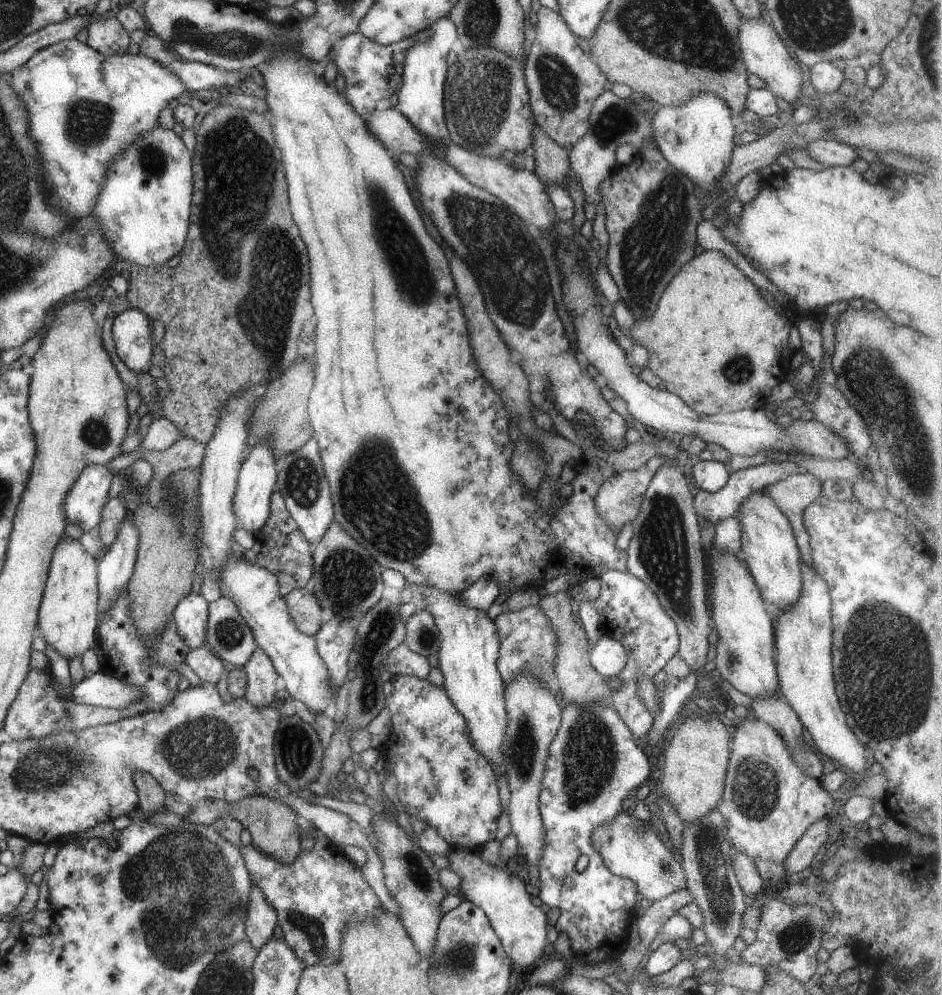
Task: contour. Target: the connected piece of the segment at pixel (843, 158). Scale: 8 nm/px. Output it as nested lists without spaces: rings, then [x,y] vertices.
[[[812,140],[805,148],[810,158],[820,162],[822,166],[851,166],[856,161],[856,147],[837,140]]]

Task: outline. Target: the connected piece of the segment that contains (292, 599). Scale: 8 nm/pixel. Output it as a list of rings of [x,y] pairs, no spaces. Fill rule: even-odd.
[[[305,588],[294,589],[285,598],[288,612],[296,622],[298,630],[308,636],[315,636],[322,626],[322,606],[318,598]]]

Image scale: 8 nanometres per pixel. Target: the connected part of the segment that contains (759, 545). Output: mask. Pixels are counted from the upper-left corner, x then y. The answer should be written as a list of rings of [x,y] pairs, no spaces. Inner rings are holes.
[[[766,488],[748,496],[740,504],[735,517],[742,524],[742,560],[756,580],[764,602],[770,602],[778,612],[792,608],[800,598],[802,567],[800,551],[788,518],[766,494]]]

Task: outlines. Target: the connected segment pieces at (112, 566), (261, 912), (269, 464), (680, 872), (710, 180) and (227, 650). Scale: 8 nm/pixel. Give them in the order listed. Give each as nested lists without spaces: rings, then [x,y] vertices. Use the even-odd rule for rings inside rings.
[[[127,514],[118,528],[116,540],[107,547],[107,552],[97,566],[98,626],[102,614],[114,604],[120,590],[134,574],[138,540],[140,531],[134,526],[130,514]]]
[[[253,884],[252,890],[250,890],[250,904],[248,904],[246,919],[247,940],[252,943],[254,948],[260,950],[272,938],[276,925],[276,910],[264,898],[264,892],[260,892],[260,888]]]
[[[256,444],[249,449],[242,463],[234,500],[232,500],[232,510],[237,518],[237,526],[244,528],[250,534],[260,530],[268,520],[272,490],[278,478],[276,461],[276,456],[268,444]]]
[[[620,812],[612,822],[608,824],[600,824],[594,828],[591,837],[592,846],[602,856],[604,864],[619,877],[626,877],[636,884],[639,898],[645,903],[660,900],[673,892],[682,890],[687,886],[687,878],[684,872],[682,863],[678,862],[676,858],[676,850],[670,850],[658,838],[656,829],[652,826],[651,822],[642,822],[632,816],[631,812]]]
[[[697,94],[678,106],[659,107],[652,120],[652,136],[664,158],[692,179],[699,189],[711,189],[712,184],[728,170],[732,162],[735,134],[741,129],[732,116],[730,107],[714,94]],[[672,131],[678,137],[676,144],[669,143],[665,135]]]
[[[230,598],[209,603],[205,645],[228,667],[243,667],[258,647],[252,629]]]

